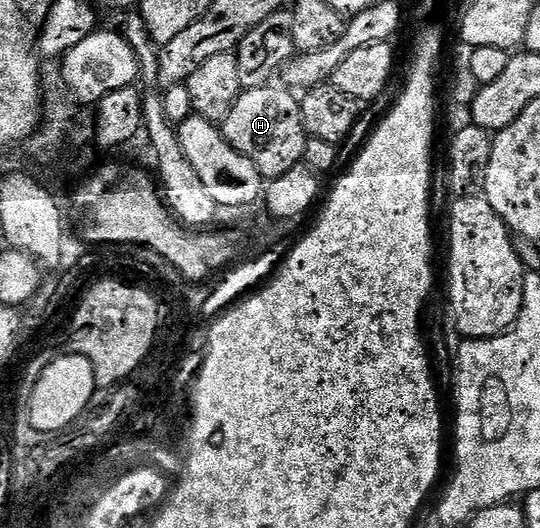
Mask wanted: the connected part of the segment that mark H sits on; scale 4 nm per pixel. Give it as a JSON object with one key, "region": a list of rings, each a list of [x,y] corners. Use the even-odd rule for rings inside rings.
{"region":[[[287,87],[245,88],[222,121],[224,141],[238,154],[250,158],[265,181],[286,174],[304,159],[309,135],[304,131],[301,101]]]}

